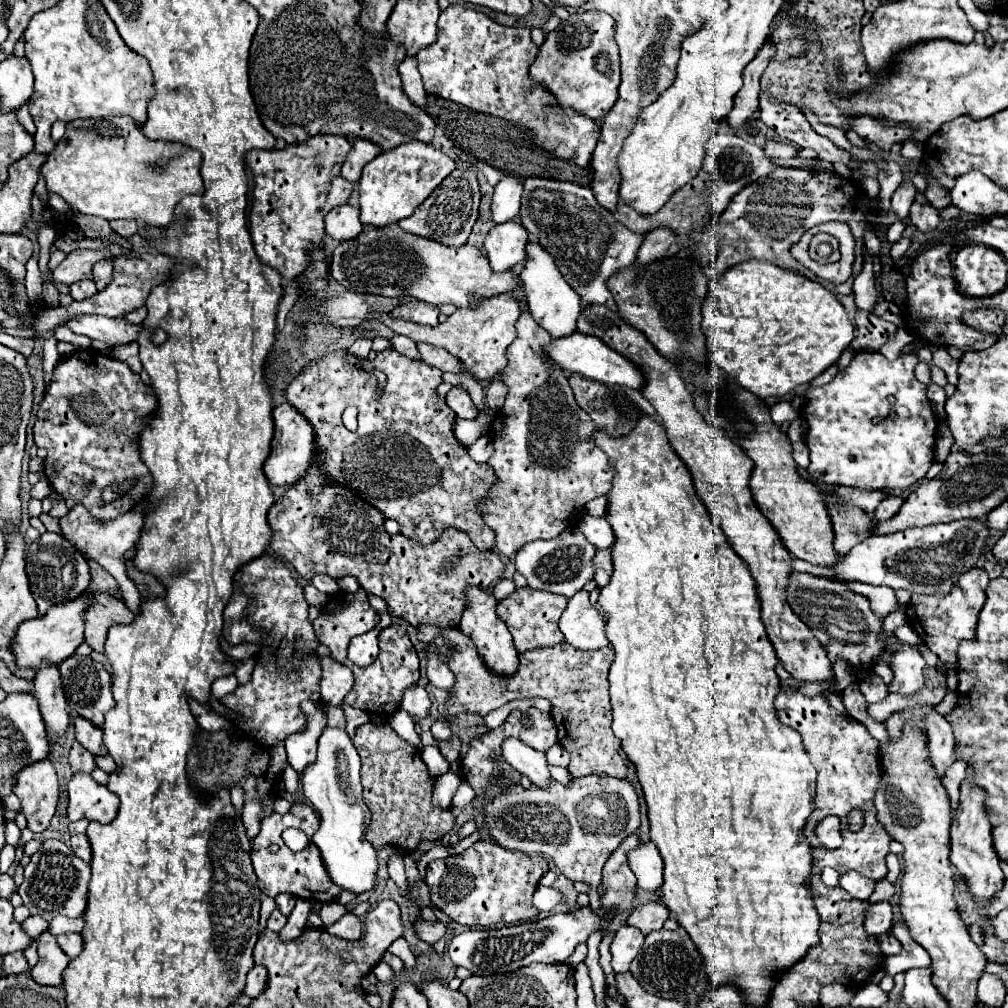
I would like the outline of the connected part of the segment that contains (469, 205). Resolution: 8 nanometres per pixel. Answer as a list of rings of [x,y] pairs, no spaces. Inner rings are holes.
[[[457,168],[431,192],[431,196],[421,206],[415,208],[415,212],[409,218],[403,218],[399,222],[399,226],[405,232],[441,242],[441,244],[451,246],[451,248],[459,248],[467,242],[471,228],[477,220],[479,198],[481,198],[481,194],[479,194],[475,172],[469,168]]]

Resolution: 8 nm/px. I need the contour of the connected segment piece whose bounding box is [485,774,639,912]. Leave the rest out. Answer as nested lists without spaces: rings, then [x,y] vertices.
[[[591,774],[575,778],[569,786],[551,782],[549,790],[535,786],[523,790],[519,784],[511,786],[499,798],[487,802],[485,818],[493,840],[503,844],[503,848],[543,854],[555,862],[549,865],[550,870],[559,870],[571,880],[585,882],[589,886],[591,908],[599,912],[597,884],[603,864],[607,856],[639,828],[639,798],[629,782]]]

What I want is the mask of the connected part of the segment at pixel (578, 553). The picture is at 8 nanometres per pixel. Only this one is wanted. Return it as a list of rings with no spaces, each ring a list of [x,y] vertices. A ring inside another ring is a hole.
[[[573,528],[563,532],[563,536],[557,536],[555,540],[537,540],[525,544],[525,548],[521,548],[515,558],[515,564],[517,572],[521,572],[527,578],[527,584],[531,588],[571,598],[577,590],[585,586],[587,580],[593,578],[593,556],[595,546],[585,536],[581,536],[577,528]]]

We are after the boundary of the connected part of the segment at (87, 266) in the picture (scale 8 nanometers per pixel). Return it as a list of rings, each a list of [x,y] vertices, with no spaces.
[[[113,246],[111,250],[71,250],[67,258],[53,270],[53,280],[71,286],[77,280],[91,278],[93,264],[103,258],[111,258],[113,254],[119,254],[119,250],[119,246]]]

